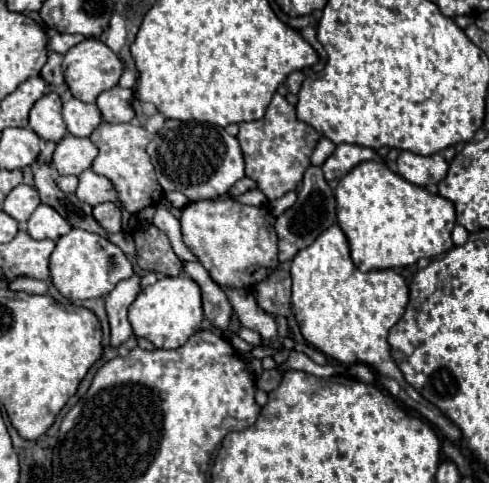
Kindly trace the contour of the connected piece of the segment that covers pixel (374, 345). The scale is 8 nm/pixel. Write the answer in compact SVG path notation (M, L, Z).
M331 225L309 247L301 249L293 257L291 279L291 305L301 327L301 335L307 343L339 363L367 365L385 391L389 391L406 406L419 411L435 427L439 427L447 439L461 447L461 431L435 405L429 405L429 401L425 401L401 377L397 365L393 365L387 335L389 329L403 317L409 297L407 283L399 273L395 273L393 269L373 269L361 273L351 261L347 237L339 229L339 225Z

